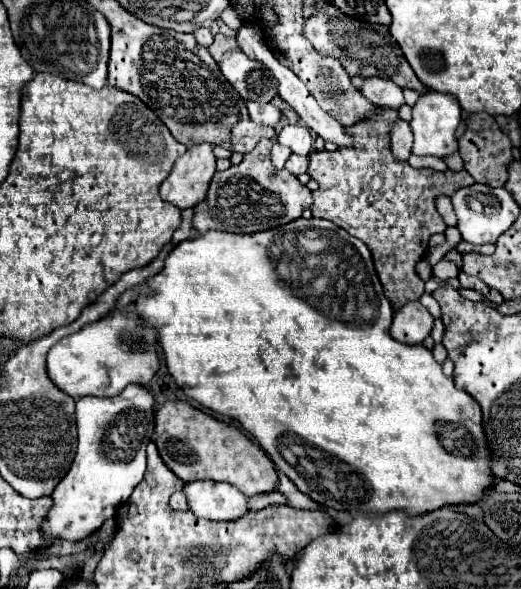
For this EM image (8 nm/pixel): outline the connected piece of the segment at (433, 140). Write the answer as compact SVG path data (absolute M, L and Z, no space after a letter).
M427 91L423 93L417 103L413 105L413 119L411 119L411 131L415 135L413 153L415 155L433 155L433 157L447 157L457 151L457 139L455 129L461 121L461 107L455 97L449 93L439 91Z

